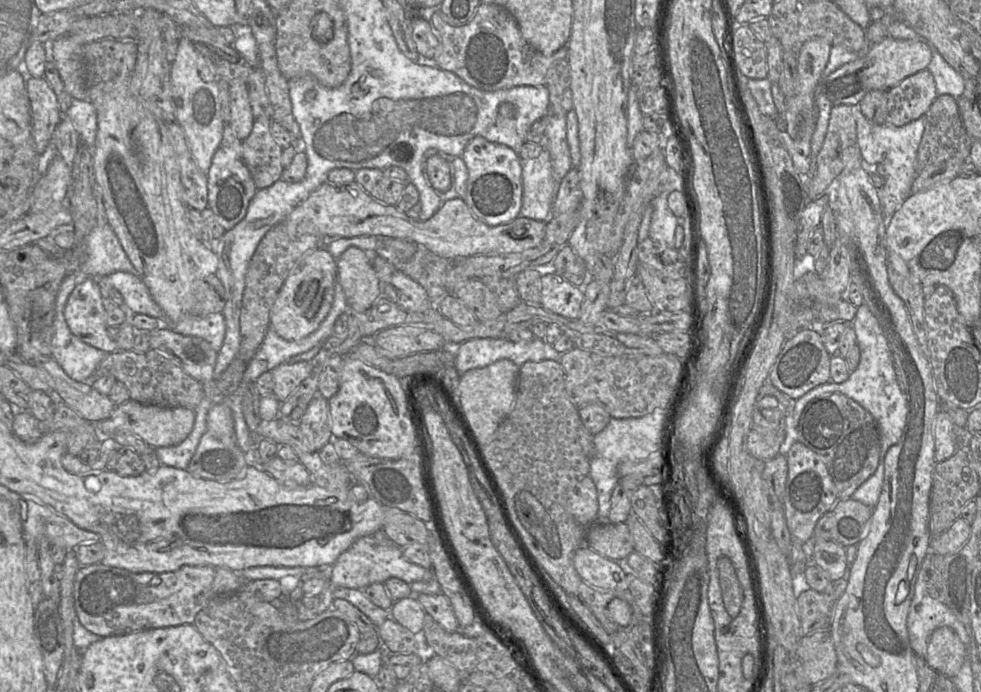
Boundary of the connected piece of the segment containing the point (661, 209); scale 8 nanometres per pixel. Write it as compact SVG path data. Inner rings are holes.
M663 192L652 202L653 212L649 228L649 238L668 247L675 247L674 233L678 220L667 206L667 194Z

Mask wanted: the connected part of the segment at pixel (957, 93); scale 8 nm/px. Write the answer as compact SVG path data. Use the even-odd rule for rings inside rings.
M931 46L932 59L927 67L934 77L938 95L948 94L958 100L965 89L964 78Z

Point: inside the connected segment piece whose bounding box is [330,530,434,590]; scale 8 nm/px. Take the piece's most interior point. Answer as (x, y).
(374, 558)

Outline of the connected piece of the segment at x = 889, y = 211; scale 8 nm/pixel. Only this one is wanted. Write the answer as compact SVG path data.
M859 106L853 107L853 116L856 121L857 144L861 157L866 164L881 164L884 167L885 182L878 189L878 196L883 213L885 226L887 226L904 201L910 196L911 187L918 174L917 153L922 135L925 129L925 115L911 121L903 126L893 126L887 124L875 124L869 121Z

